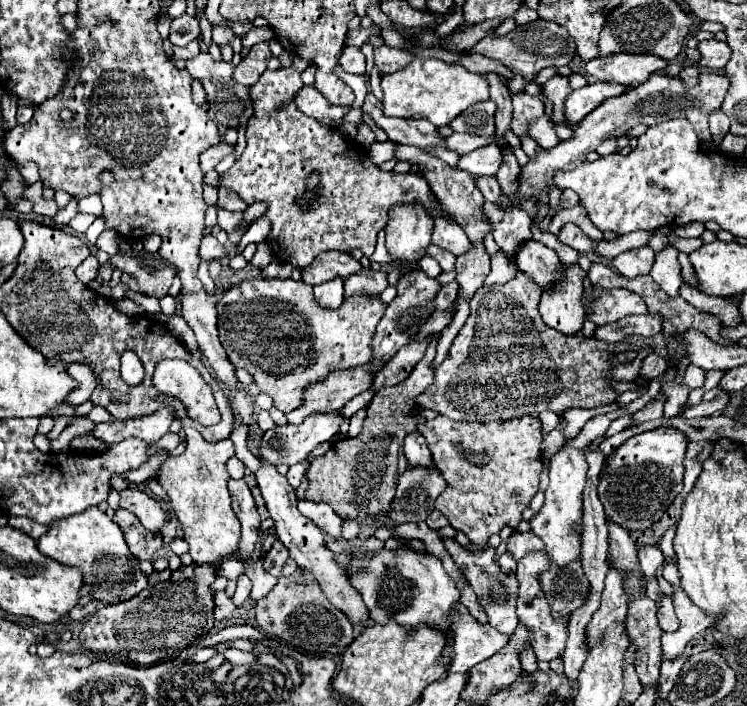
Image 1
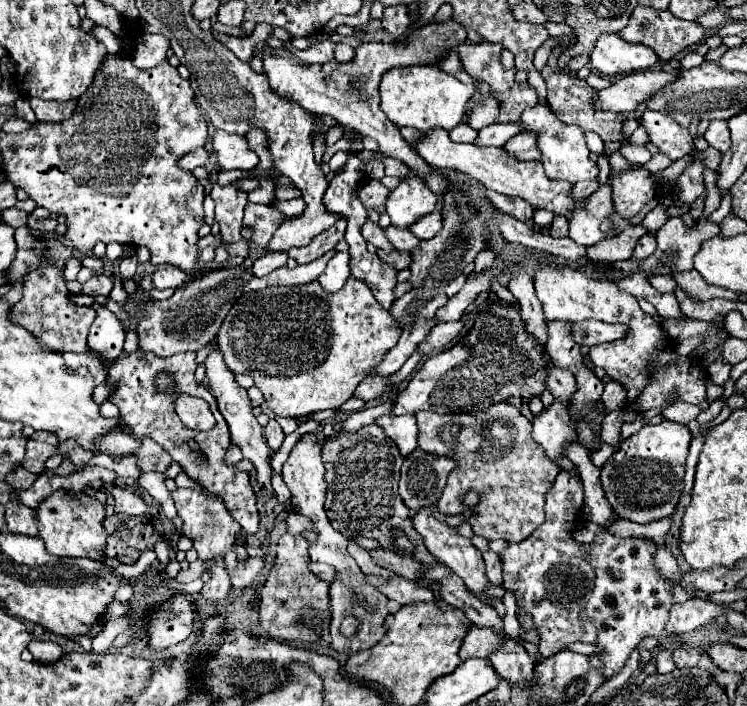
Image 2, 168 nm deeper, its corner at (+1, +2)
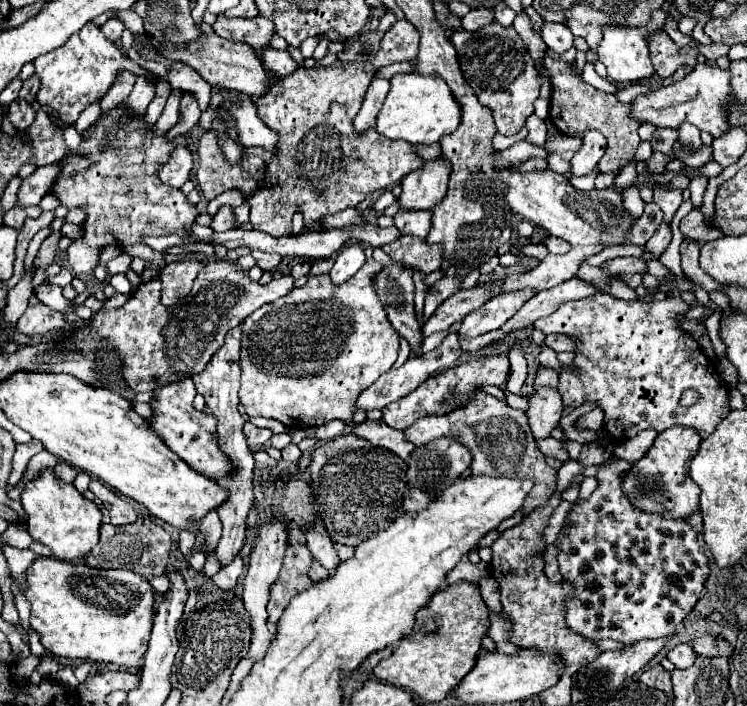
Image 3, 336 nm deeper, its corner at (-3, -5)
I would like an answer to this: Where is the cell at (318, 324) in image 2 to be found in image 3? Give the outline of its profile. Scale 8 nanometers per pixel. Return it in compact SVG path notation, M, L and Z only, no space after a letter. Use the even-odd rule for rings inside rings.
M367 259L367 263L339 287L331 283L329 275L309 277L303 287L295 287L285 297L269 305L265 303L243 319L239 399L249 417L271 417L285 423L287 429L319 427L331 419L351 421L359 393L393 367L399 351L397 331L389 325L385 309L371 285L371 277L379 269L379 263Z

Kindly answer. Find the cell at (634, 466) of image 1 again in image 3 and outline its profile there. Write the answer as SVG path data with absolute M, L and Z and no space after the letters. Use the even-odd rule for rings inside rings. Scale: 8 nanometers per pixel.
M669 427L659 433L647 453L633 461L629 475L621 479L621 489L633 507L645 513L665 515L669 519L687 519L691 513L695 513L699 509L699 487L689 477L687 463L695 457L699 443L699 433L689 427Z

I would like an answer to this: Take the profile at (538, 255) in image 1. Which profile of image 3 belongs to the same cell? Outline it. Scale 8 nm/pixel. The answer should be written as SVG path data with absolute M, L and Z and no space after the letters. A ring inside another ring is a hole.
M601 293L601 295L589 297L587 301L571 301L571 303L565 303L565 305L561 305L555 313L551 313L549 317L537 319L537 321L533 323L535 329L539 329L539 331L543 331L543 333L567 333L567 335L575 337L575 339L577 339L577 345L579 345L579 347L575 349L575 365L581 369L581 373L579 373L579 375L575 375L575 373L571 373L571 371L561 371L561 373L559 373L559 387L557 387L557 391L559 391L561 397L563 397L563 405L565 405L567 409L575 409L575 407L579 407L579 405L585 403L585 401L597 401L599 407L605 411L605 429L607 429L607 431L611 433L611 437L615 437L617 441L627 441L627 439L635 437L639 431L643 431L643 429L665 431L665 429L669 429L671 425L693 427L693 429L697 429L701 435L709 435L709 433L725 419L725 415L731 411L729 405L727 405L727 385L725 385L725 381L721 379L721 375L715 373L711 361L709 361L707 355L701 351L699 343L697 343L689 333L685 333L685 331L679 327L677 315L679 315L679 313L683 315L685 311L687 311L687 305L681 301L681 297L665 297L665 299L661 299L661 301L645 303L645 301L625 301L625 299L617 299L617 297L611 297L611 295L607 295L607 293ZM685 389L695 389L695 391L701 393L701 399L699 399L699 403L697 403L695 407L681 407L679 399L681 399L681 393L683 393Z

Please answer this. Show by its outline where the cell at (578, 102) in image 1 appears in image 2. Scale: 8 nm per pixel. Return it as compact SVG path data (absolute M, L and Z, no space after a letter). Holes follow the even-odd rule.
M681 70L671 72L635 72L617 80L613 86L599 90L597 100L593 100L597 110L611 110L621 114L635 112L645 104L657 90L673 84L679 78Z

